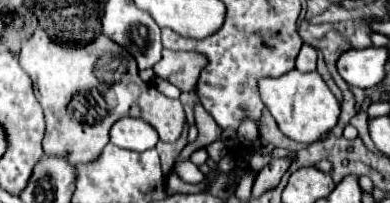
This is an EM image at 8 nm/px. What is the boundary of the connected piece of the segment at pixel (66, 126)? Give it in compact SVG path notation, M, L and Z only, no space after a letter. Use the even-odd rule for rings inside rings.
M38 28L22 44L18 62L32 78L36 100L44 110L44 152L50 156L66 158L72 164L92 162L108 144L112 124L124 116L152 124L162 142L174 142L182 134L186 114L180 100L166 98L154 84L142 82L134 58L118 48L118 44L112 44L104 34L84 48L66 48Z

